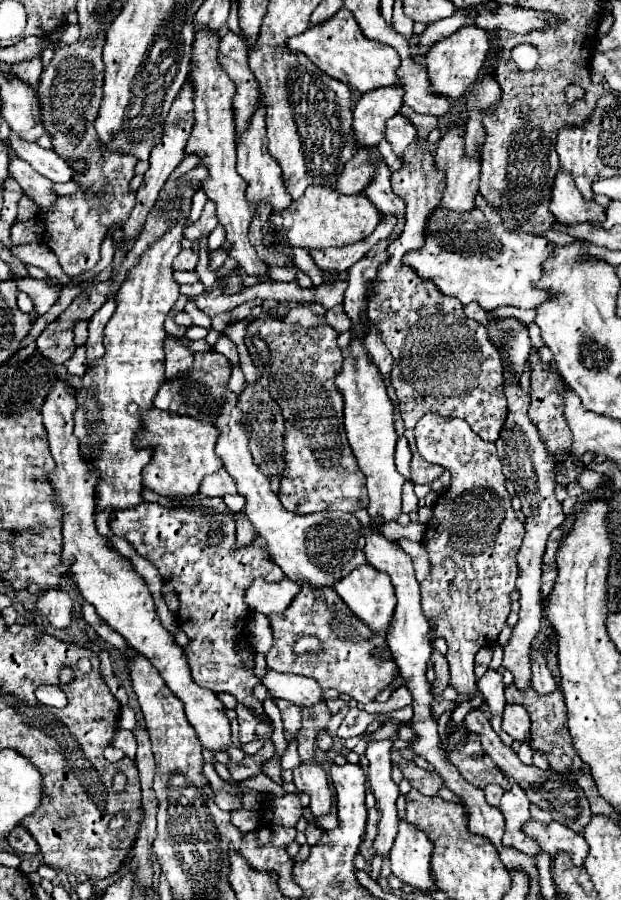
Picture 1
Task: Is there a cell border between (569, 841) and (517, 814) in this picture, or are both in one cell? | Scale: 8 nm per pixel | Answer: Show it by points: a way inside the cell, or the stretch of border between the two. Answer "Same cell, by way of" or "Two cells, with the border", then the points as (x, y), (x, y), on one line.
Two cells, with the border (531, 819), (530, 822), (524, 823), (523, 830), (525, 830), (526, 835), (529, 835), (538, 843), (541, 852)

